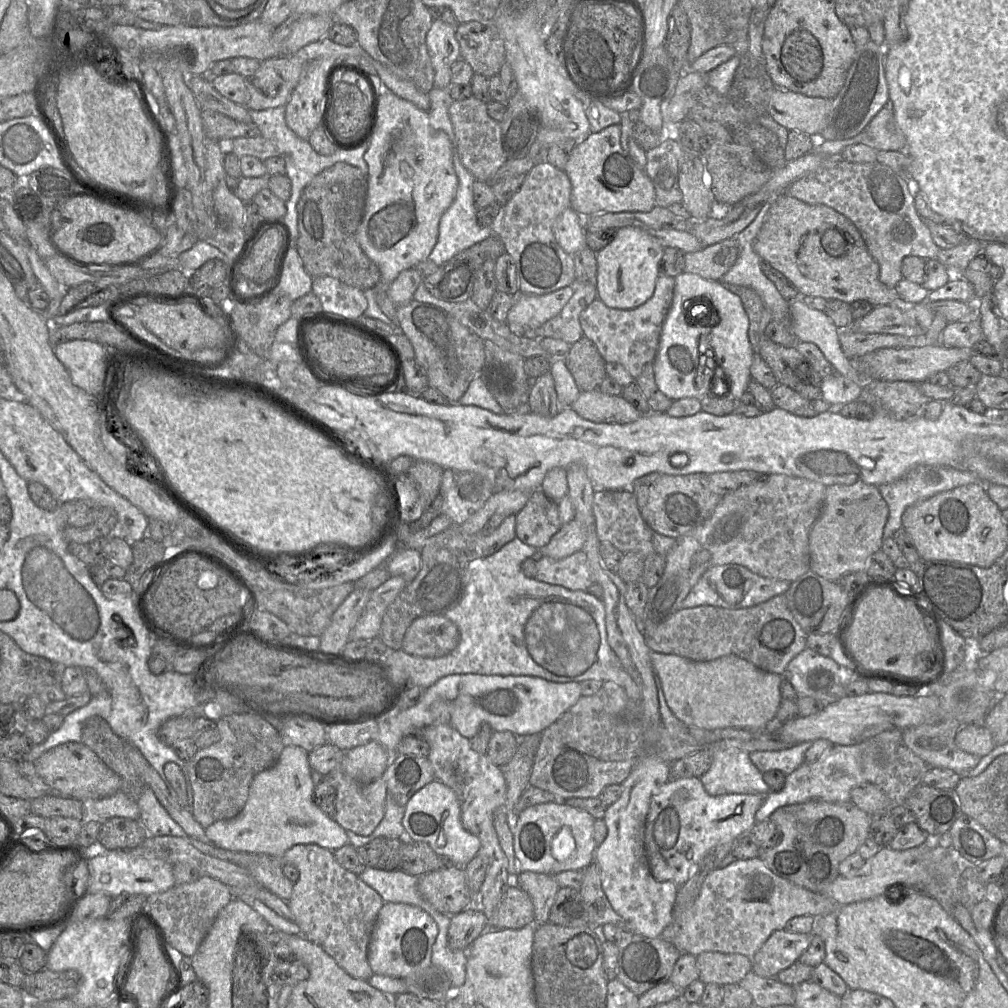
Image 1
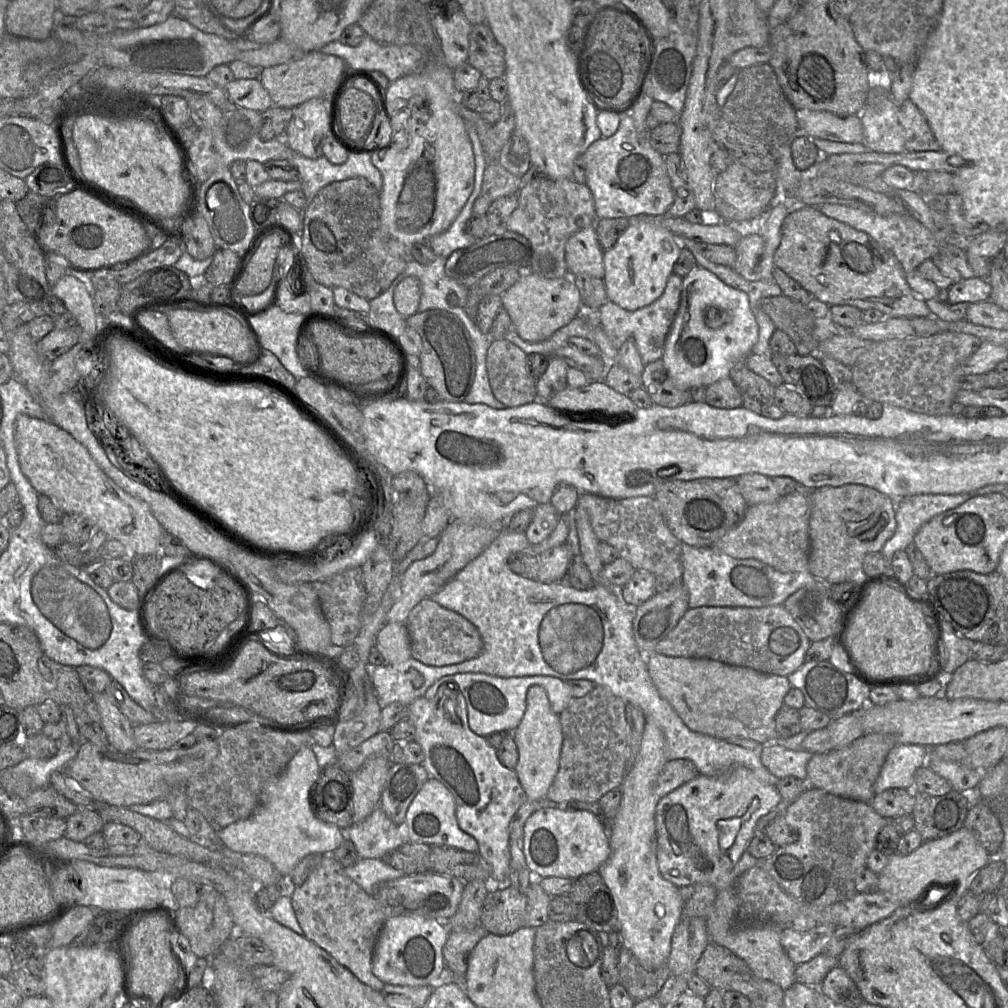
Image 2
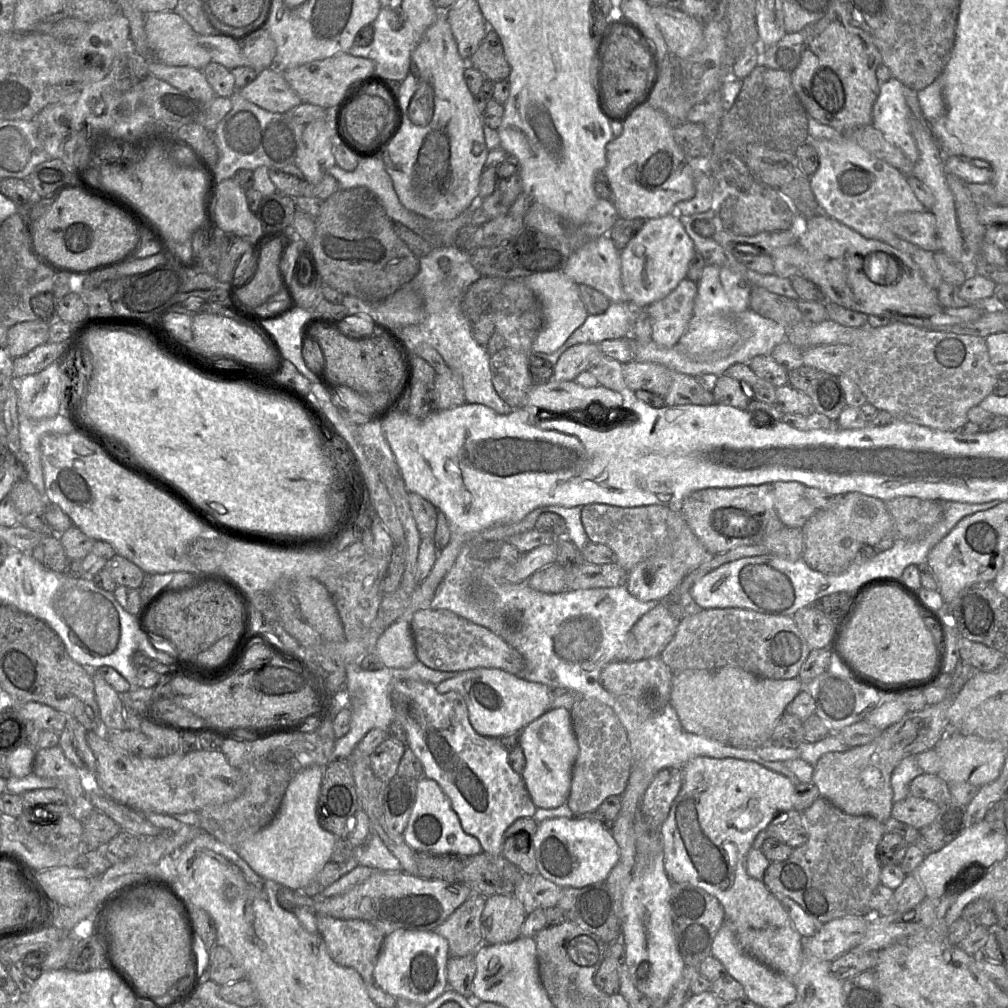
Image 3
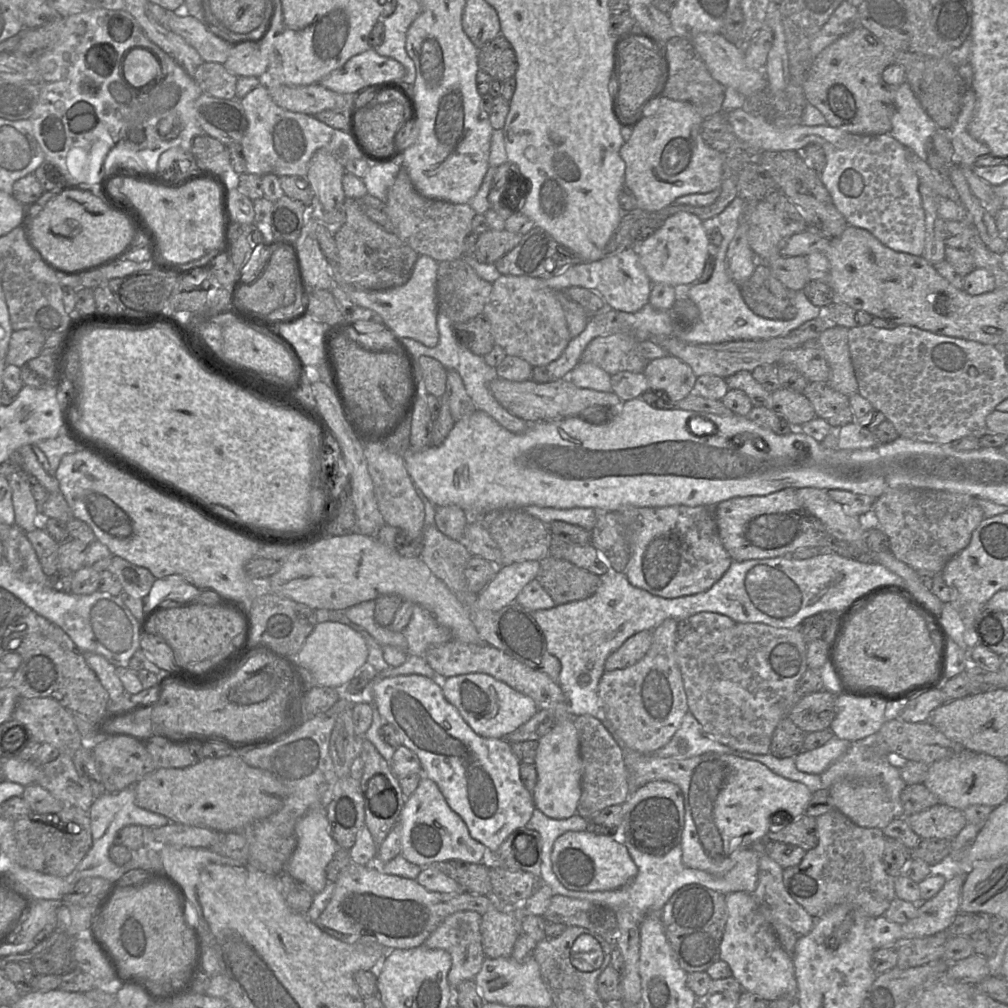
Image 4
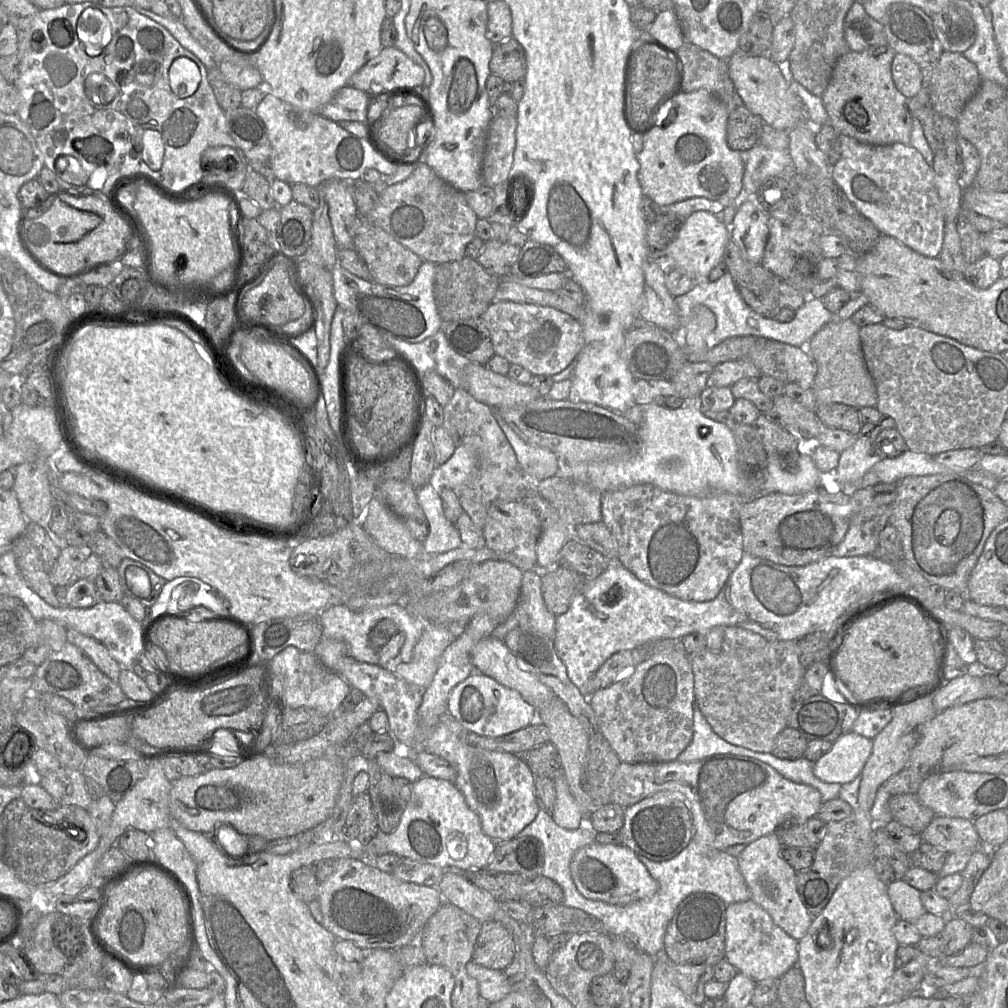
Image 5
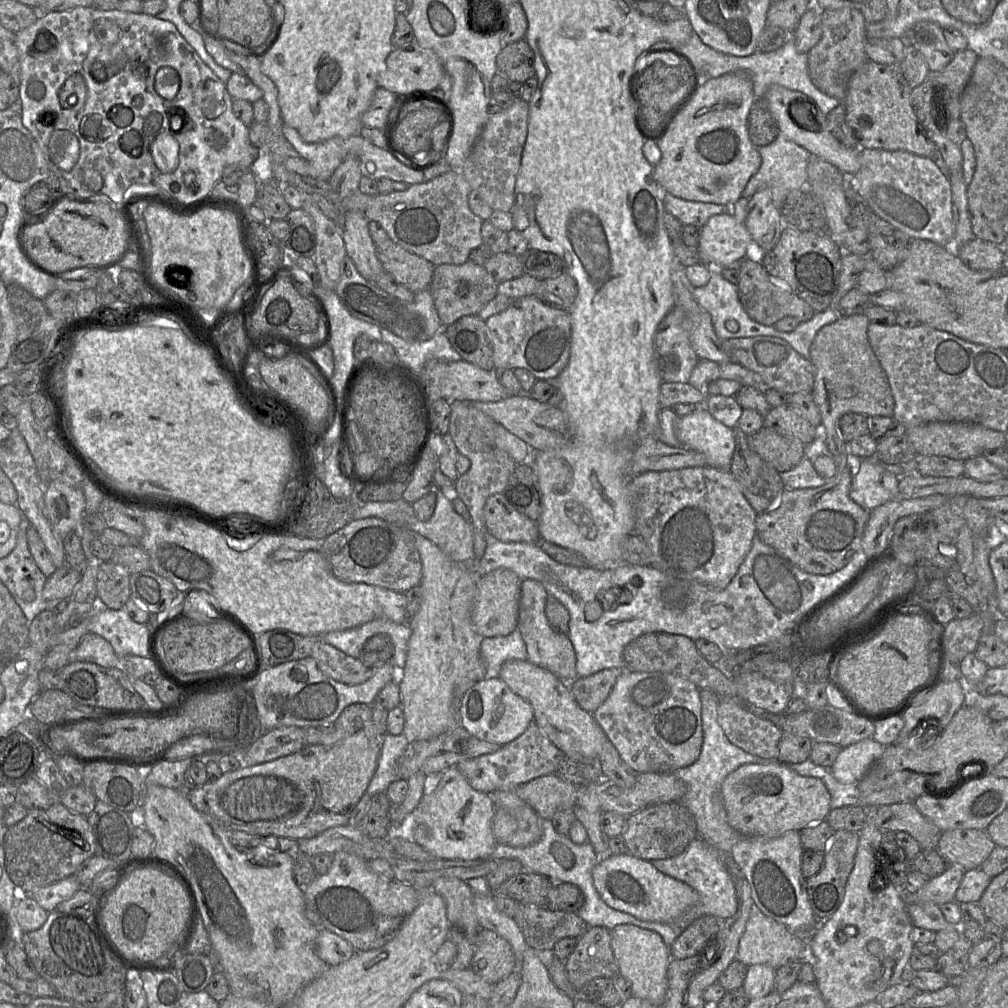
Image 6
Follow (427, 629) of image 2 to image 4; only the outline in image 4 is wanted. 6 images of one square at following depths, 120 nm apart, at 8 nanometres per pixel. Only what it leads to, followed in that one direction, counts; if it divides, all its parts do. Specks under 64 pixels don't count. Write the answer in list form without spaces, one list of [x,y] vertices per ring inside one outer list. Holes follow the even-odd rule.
[[[452,638],[447,643],[431,647],[424,654],[431,668],[448,678],[468,673],[485,673],[505,682],[510,687],[532,698],[538,710],[545,709],[554,716],[554,724],[573,719],[568,702],[558,683],[545,673],[534,670],[488,644],[467,644]]]

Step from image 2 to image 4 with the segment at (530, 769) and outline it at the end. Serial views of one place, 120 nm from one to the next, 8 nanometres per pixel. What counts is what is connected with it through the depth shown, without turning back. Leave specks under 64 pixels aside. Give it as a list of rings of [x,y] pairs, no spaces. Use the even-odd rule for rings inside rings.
[[[574,718],[555,723],[550,731],[538,740],[534,765],[537,771],[537,783],[532,793],[535,806],[553,819],[567,819],[576,814],[581,797],[583,762]]]

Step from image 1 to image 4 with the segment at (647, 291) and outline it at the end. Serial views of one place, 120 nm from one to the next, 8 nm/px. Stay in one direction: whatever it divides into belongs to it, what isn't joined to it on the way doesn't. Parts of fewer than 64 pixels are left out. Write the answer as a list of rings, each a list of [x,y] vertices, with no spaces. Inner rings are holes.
[[[677,212],[663,225],[632,249],[652,284],[693,285],[701,276],[709,256],[709,239],[703,221],[690,213]]]

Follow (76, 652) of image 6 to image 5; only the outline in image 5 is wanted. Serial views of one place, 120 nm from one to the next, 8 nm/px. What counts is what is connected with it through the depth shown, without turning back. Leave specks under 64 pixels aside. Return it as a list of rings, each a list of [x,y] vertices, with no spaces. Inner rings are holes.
[[[67,629],[67,641],[84,651],[107,677],[118,683],[121,665],[110,655],[104,644],[74,629]]]

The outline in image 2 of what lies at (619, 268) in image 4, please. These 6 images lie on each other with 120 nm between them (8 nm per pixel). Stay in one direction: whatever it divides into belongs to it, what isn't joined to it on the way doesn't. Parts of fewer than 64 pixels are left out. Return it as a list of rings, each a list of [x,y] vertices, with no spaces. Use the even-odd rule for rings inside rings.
[[[593,227],[573,234],[565,245],[565,260],[569,274],[586,274],[603,280],[603,253]]]

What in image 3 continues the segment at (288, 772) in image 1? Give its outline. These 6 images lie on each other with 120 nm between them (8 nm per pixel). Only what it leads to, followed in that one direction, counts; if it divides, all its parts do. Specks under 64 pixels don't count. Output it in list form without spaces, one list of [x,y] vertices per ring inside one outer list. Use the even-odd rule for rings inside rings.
[[[311,766],[299,771],[291,779],[271,823],[235,847],[236,853],[260,877],[292,890],[302,890],[331,861],[337,837],[320,825],[317,815],[323,769]]]

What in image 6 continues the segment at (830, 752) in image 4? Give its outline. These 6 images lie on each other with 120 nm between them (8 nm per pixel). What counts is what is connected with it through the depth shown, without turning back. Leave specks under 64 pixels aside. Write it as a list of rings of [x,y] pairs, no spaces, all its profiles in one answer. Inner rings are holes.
[[[872,738],[841,748],[830,767],[832,775],[843,784],[859,783],[872,764],[883,754],[884,748],[885,746]]]

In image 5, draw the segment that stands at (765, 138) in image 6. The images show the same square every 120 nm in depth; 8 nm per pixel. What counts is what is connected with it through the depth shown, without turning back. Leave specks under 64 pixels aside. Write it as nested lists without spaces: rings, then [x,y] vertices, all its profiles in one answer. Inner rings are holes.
[[[745,105],[731,110],[726,129],[728,146],[734,151],[743,152],[758,145],[764,124]]]

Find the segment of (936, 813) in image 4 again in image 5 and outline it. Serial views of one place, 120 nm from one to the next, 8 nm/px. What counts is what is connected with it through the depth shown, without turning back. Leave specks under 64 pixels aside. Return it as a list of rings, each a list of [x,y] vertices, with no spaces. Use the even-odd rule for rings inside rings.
[[[935,815],[921,836],[924,842],[948,853],[975,851],[982,847],[973,822],[959,817]]]

